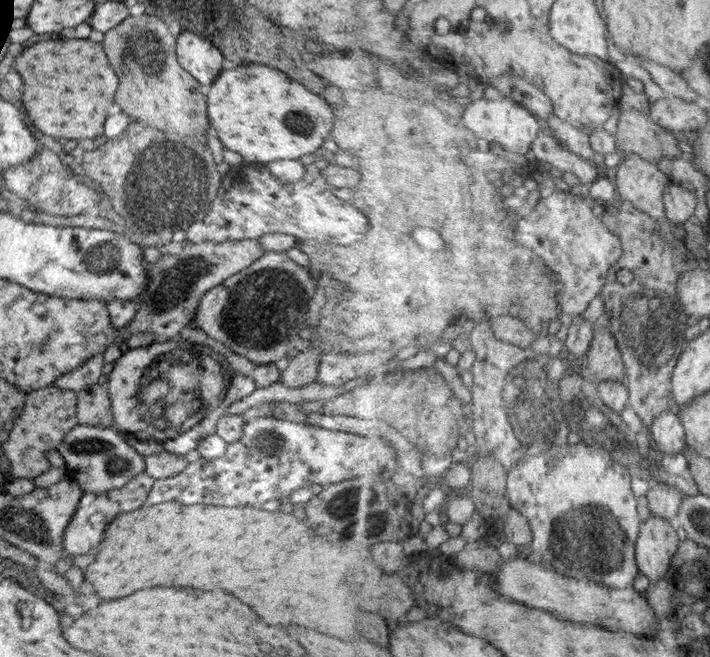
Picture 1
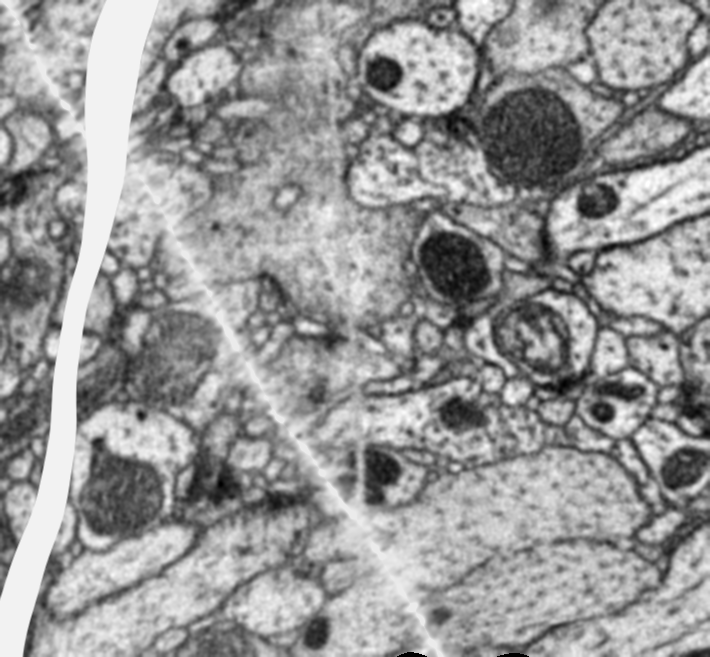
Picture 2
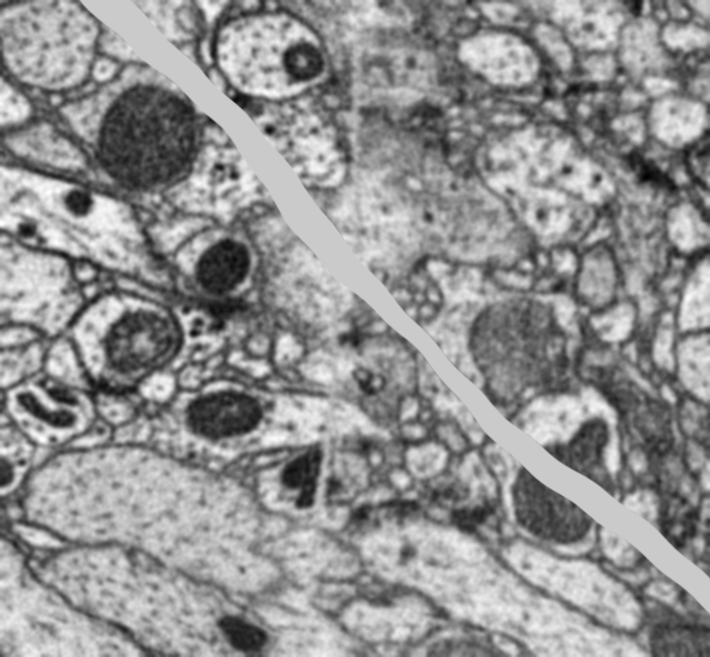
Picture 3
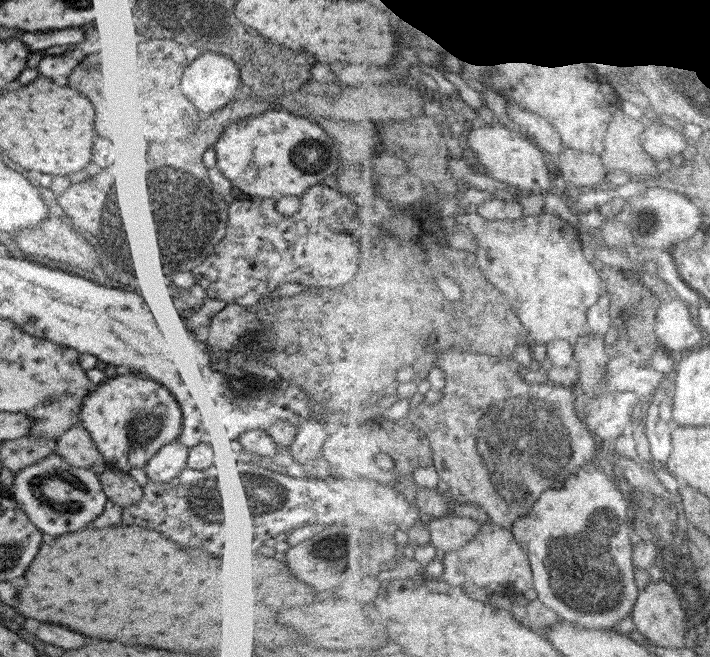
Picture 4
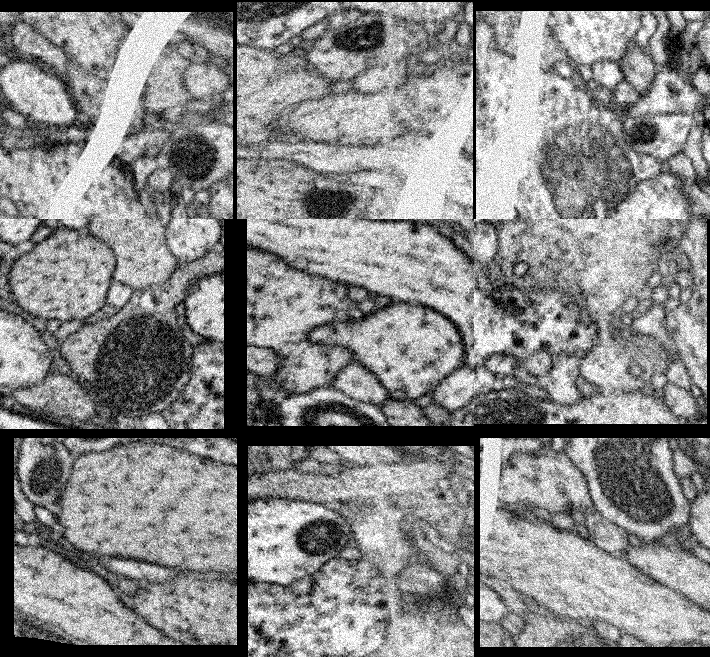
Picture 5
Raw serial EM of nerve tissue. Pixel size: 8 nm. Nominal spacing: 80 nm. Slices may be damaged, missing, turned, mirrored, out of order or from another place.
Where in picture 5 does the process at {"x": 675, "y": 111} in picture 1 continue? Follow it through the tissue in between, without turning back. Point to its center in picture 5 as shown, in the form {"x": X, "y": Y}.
{"x": 204, "y": 80}

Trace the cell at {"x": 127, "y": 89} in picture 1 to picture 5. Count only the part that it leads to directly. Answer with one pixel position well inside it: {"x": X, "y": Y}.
{"x": 136, "y": 227}

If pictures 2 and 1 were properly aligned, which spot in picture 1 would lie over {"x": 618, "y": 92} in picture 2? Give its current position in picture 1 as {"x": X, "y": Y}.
{"x": 91, "y": 142}

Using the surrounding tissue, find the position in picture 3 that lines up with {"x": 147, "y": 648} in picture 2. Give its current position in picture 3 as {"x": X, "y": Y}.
{"x": 533, "y": 655}

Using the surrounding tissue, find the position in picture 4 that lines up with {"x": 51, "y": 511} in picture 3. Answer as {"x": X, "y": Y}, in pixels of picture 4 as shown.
{"x": 57, "y": 602}

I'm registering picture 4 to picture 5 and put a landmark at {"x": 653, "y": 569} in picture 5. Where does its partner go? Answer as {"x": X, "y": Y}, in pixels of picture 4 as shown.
{"x": 583, "y": 654}

